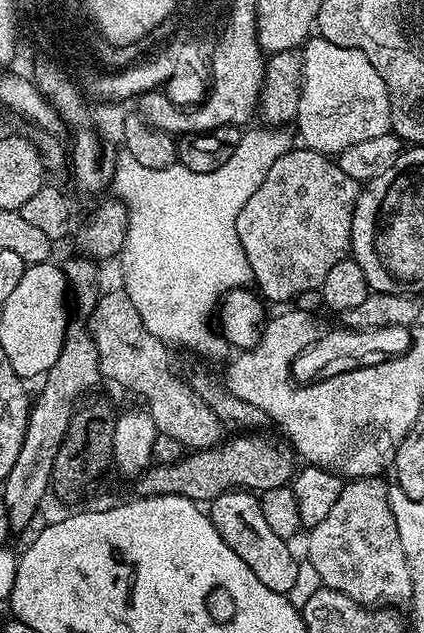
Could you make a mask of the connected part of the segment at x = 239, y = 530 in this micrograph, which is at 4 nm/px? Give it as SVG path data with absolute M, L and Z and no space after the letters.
M227 490L218 498L208 503L207 513L215 524L219 536L227 540L227 548L271 588L271 592L283 595L290 593L289 589L297 582L297 558L289 551L290 543L286 539L275 536L263 517L260 497L247 490Z

